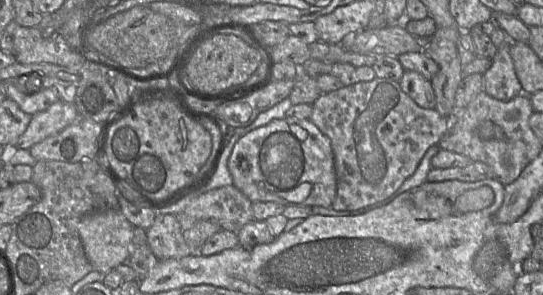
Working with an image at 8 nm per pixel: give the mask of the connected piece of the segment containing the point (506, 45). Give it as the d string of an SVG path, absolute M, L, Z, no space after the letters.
M509 37L509 42L504 42L497 48L491 58L491 67L482 74L484 91L501 101L509 101L523 93L511 56L512 41L514 40Z

